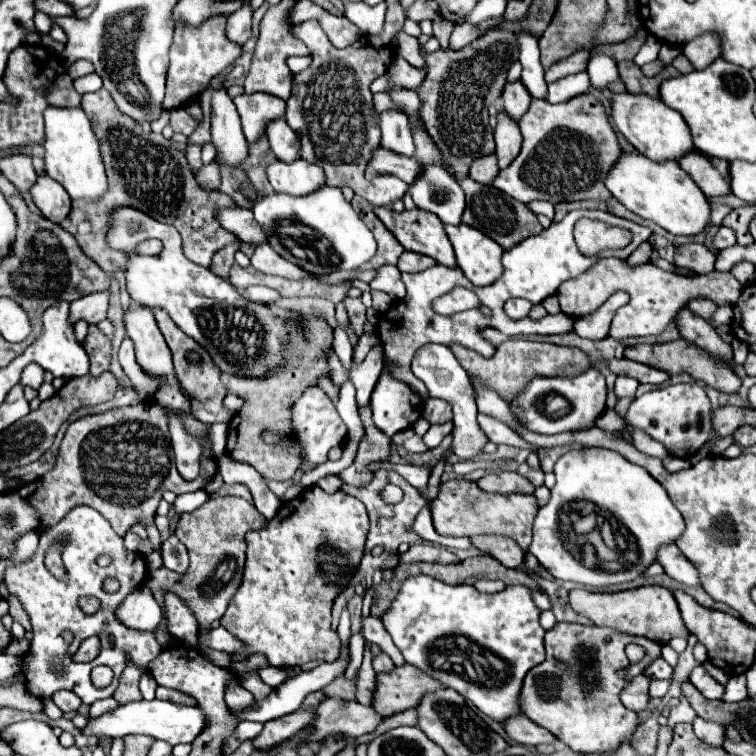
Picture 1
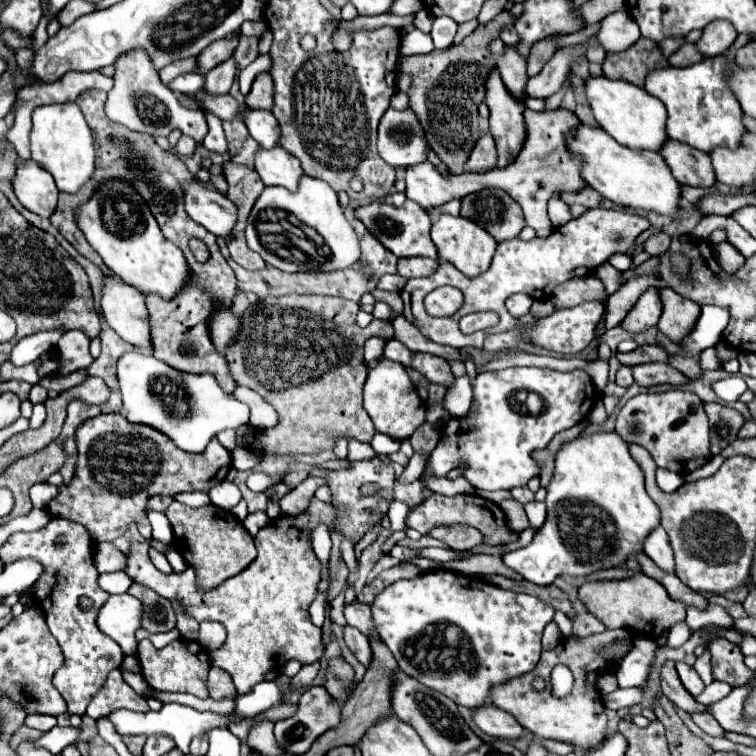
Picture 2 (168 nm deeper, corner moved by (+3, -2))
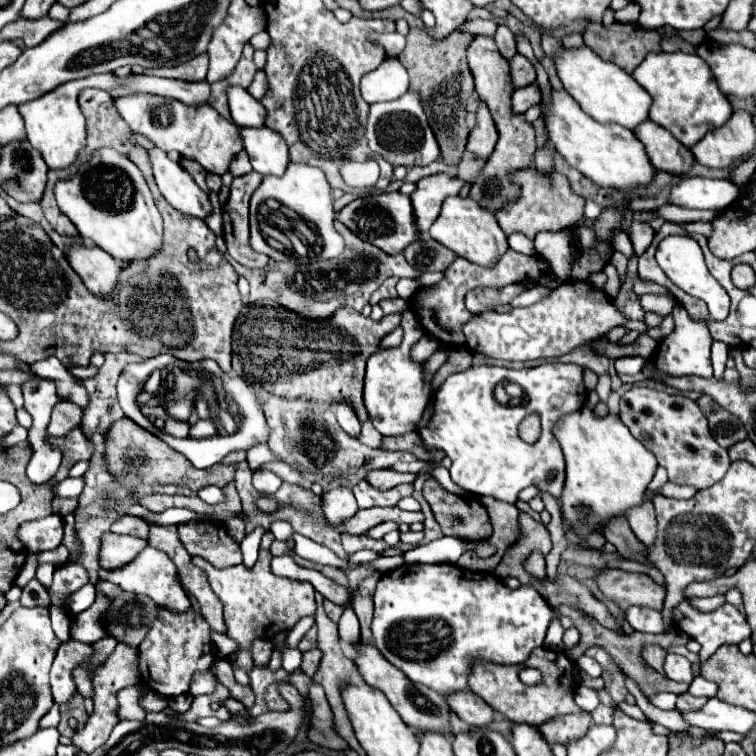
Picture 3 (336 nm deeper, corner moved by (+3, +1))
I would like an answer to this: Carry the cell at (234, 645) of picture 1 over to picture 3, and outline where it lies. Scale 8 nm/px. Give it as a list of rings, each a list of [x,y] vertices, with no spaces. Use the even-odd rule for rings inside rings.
[[[146,547],[132,563],[128,563],[126,567],[122,569],[116,569],[116,571],[106,571],[106,569],[100,569],[100,579],[104,581],[112,581],[116,583],[120,589],[124,591],[130,591],[130,593],[136,593],[136,595],[148,595],[152,597],[158,605],[164,605],[168,611],[174,611],[174,613],[182,613],[182,611],[188,611],[190,609],[190,601],[184,593],[184,589],[176,583],[176,567],[174,563],[170,561],[170,557],[166,557],[162,551],[154,549],[154,547]]]

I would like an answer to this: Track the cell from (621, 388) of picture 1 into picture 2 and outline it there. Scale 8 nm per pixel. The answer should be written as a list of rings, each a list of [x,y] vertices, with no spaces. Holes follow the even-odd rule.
[[[620,366],[618,374],[616,374],[616,382],[618,382],[620,386],[624,386],[624,388],[632,386],[632,384],[634,384],[634,378],[632,378],[632,368],[630,368],[630,366]]]

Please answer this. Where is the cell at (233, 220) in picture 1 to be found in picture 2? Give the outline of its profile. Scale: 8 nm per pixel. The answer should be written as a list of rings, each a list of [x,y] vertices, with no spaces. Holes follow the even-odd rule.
[[[198,180],[182,182],[180,190],[184,196],[184,210],[194,222],[216,236],[230,234],[236,222],[236,210],[226,196],[204,188]]]

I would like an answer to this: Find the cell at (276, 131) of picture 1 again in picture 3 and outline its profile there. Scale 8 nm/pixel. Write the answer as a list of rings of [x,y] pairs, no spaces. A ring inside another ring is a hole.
[[[230,87],[228,103],[230,103],[232,121],[238,127],[264,127],[266,111],[262,111],[262,103],[256,101],[246,89]]]

